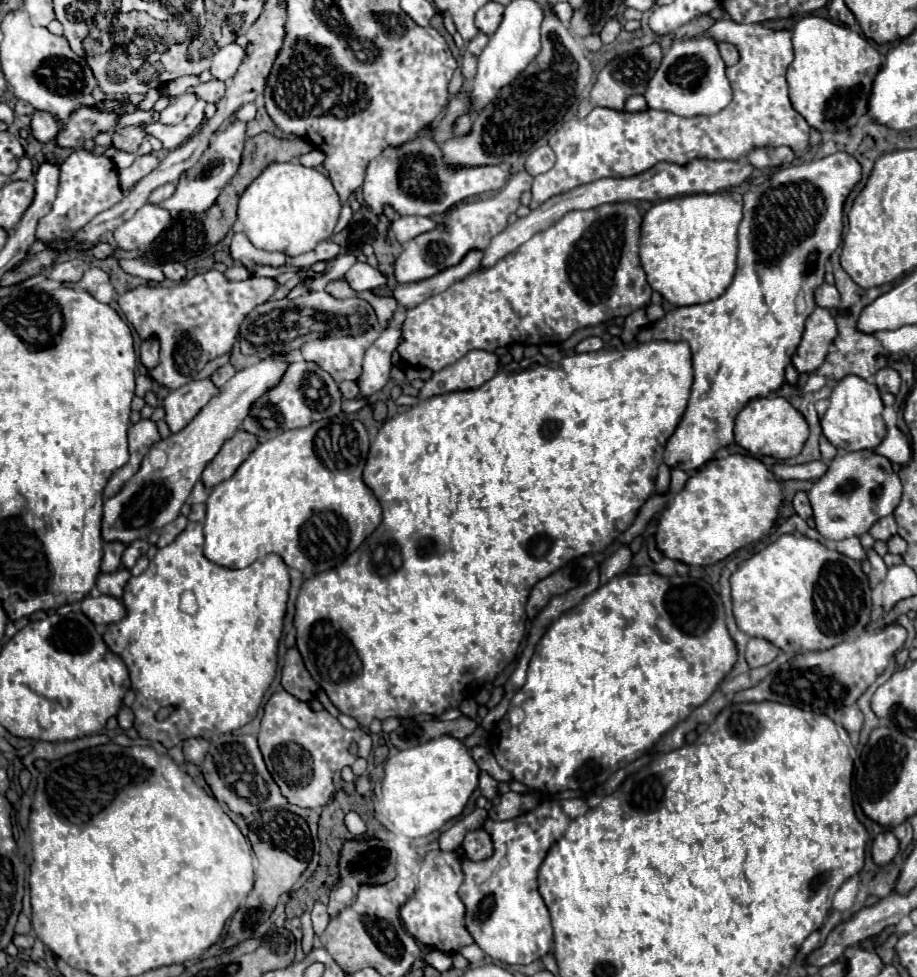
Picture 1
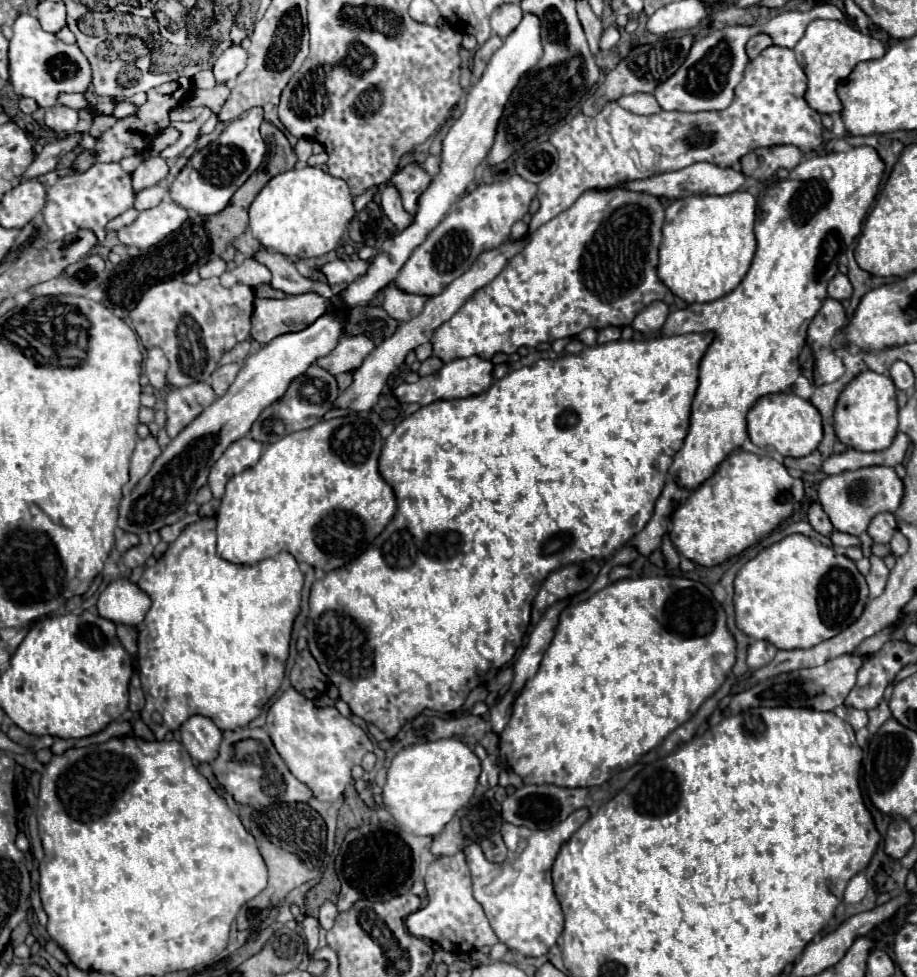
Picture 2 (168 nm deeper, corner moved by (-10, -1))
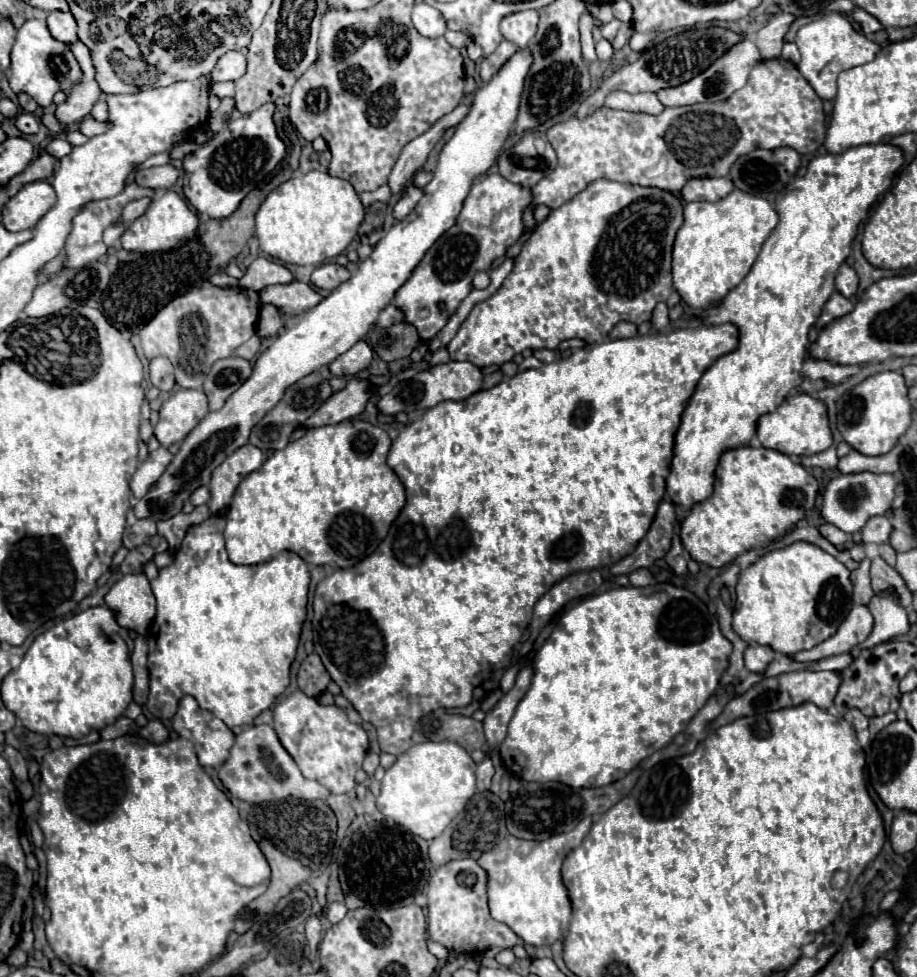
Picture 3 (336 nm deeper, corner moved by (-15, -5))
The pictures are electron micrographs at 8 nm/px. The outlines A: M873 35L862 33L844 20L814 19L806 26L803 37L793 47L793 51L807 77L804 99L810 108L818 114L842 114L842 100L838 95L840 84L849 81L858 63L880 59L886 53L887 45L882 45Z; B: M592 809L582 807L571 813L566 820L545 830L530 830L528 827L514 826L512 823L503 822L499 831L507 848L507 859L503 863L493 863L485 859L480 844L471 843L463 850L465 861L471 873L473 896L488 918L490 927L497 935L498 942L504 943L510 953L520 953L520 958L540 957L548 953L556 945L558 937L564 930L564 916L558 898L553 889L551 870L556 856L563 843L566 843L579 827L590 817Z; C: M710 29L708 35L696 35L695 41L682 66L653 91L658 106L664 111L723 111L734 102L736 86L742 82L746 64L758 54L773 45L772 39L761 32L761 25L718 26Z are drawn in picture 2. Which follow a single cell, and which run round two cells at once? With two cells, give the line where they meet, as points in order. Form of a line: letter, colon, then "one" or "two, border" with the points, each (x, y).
A: one
B: one
C: two, border (760, 32), (754, 34), (745, 43), (745, 53), (751, 59)

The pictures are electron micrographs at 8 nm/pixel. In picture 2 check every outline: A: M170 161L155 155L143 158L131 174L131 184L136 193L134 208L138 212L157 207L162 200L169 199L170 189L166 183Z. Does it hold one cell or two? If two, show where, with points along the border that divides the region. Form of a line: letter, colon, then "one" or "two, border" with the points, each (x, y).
A: two, border (165, 183), (156, 183), (140, 190), (136, 194)

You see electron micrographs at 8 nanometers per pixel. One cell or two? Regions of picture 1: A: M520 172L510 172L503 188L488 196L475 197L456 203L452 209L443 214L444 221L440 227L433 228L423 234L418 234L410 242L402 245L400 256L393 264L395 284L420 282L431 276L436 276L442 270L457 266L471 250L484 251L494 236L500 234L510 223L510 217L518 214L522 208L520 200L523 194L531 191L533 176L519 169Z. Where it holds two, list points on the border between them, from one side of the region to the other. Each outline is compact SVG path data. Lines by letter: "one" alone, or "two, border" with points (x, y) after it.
A: one

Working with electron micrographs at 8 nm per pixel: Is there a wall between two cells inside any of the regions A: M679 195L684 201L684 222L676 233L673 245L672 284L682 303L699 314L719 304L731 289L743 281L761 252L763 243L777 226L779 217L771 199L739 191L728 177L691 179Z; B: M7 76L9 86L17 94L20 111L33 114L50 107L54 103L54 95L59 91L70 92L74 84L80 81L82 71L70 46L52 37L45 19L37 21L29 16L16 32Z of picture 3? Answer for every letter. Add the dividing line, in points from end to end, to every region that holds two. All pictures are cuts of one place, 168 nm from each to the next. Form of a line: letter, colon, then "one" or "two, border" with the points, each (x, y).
A: two, border (733, 187), (725, 196), (716, 201), (701, 199), (684, 202)
B: two, border (17, 94), (21, 91), (26, 92), (40, 108)

